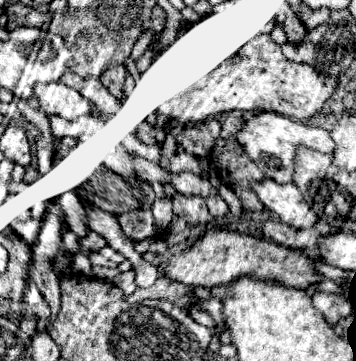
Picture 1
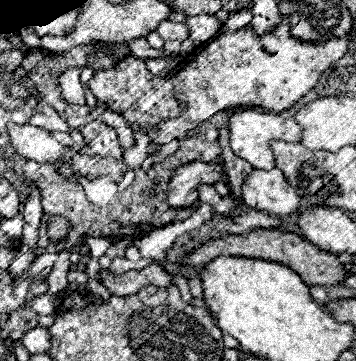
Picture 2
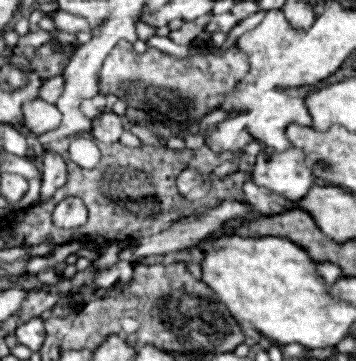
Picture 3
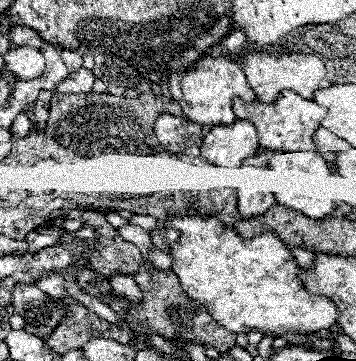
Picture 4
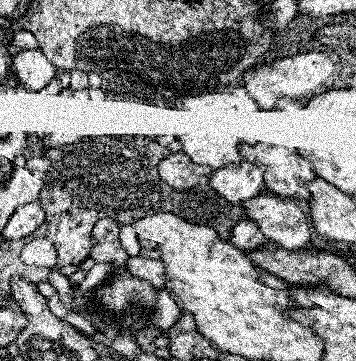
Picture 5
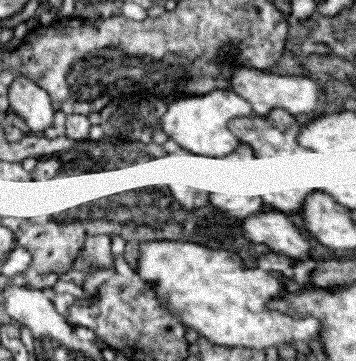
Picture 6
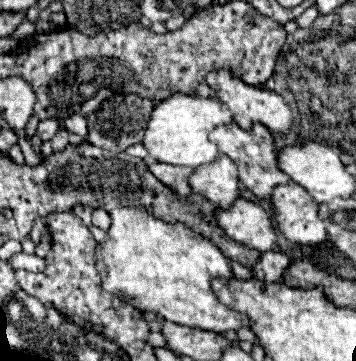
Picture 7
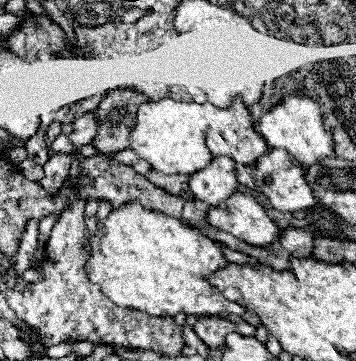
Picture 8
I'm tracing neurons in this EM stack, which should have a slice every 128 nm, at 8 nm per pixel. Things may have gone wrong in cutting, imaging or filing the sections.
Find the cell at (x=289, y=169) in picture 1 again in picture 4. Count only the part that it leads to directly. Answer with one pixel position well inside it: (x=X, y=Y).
(x=207, y=96)

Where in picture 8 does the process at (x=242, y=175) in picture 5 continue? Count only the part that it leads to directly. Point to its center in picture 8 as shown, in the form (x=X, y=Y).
(x=214, y=185)

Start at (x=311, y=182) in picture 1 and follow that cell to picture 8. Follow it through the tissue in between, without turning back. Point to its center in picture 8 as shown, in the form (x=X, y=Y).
(x=233, y=124)

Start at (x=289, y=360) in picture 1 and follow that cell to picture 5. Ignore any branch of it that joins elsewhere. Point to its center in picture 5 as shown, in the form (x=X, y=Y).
(x=238, y=297)

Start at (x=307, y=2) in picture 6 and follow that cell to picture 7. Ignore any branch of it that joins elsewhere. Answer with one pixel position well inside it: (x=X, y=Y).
(x=306, y=20)

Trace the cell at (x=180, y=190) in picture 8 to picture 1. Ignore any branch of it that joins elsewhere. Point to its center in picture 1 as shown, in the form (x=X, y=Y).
(x=192, y=211)

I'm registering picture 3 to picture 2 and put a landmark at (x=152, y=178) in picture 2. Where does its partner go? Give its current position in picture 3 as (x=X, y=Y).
(x=154, y=181)

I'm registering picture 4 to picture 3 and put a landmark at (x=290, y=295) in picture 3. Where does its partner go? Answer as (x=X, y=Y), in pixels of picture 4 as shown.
(x=282, y=287)

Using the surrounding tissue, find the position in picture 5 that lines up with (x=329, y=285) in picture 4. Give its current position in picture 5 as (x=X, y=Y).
(x=338, y=335)

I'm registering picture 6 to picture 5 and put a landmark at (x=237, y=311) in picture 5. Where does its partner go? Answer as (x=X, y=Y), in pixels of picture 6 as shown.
(x=250, y=315)

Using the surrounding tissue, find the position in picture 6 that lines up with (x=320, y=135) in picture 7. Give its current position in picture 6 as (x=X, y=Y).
(x=324, y=103)

